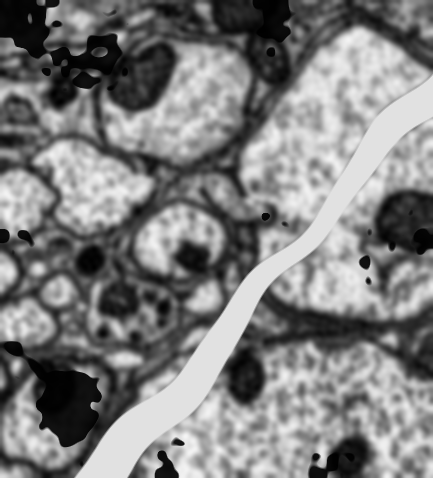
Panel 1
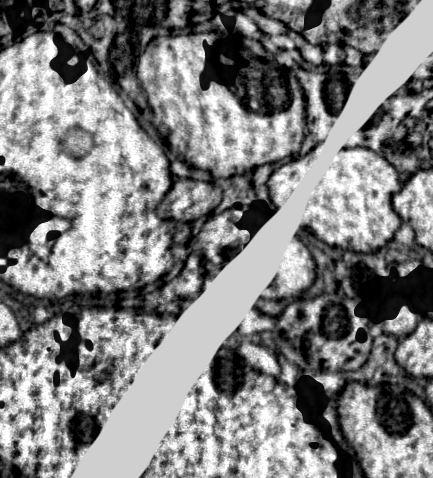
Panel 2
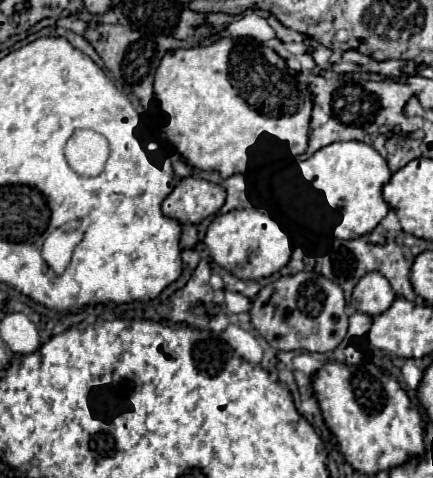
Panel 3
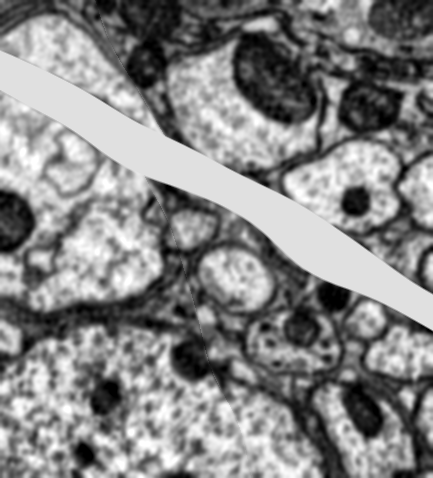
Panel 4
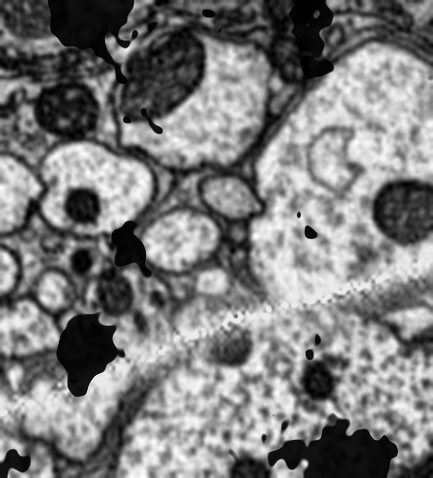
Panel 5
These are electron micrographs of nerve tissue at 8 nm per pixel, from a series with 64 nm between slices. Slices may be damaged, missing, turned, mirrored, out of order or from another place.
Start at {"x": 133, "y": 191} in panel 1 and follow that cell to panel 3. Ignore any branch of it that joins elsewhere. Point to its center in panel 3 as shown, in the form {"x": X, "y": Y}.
{"x": 337, "y": 193}

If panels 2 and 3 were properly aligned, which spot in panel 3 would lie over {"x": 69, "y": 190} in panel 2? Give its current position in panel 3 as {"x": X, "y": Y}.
{"x": 84, "y": 201}

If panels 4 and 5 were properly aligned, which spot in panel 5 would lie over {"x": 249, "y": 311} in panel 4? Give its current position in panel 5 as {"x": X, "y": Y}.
{"x": 163, "y": 273}

